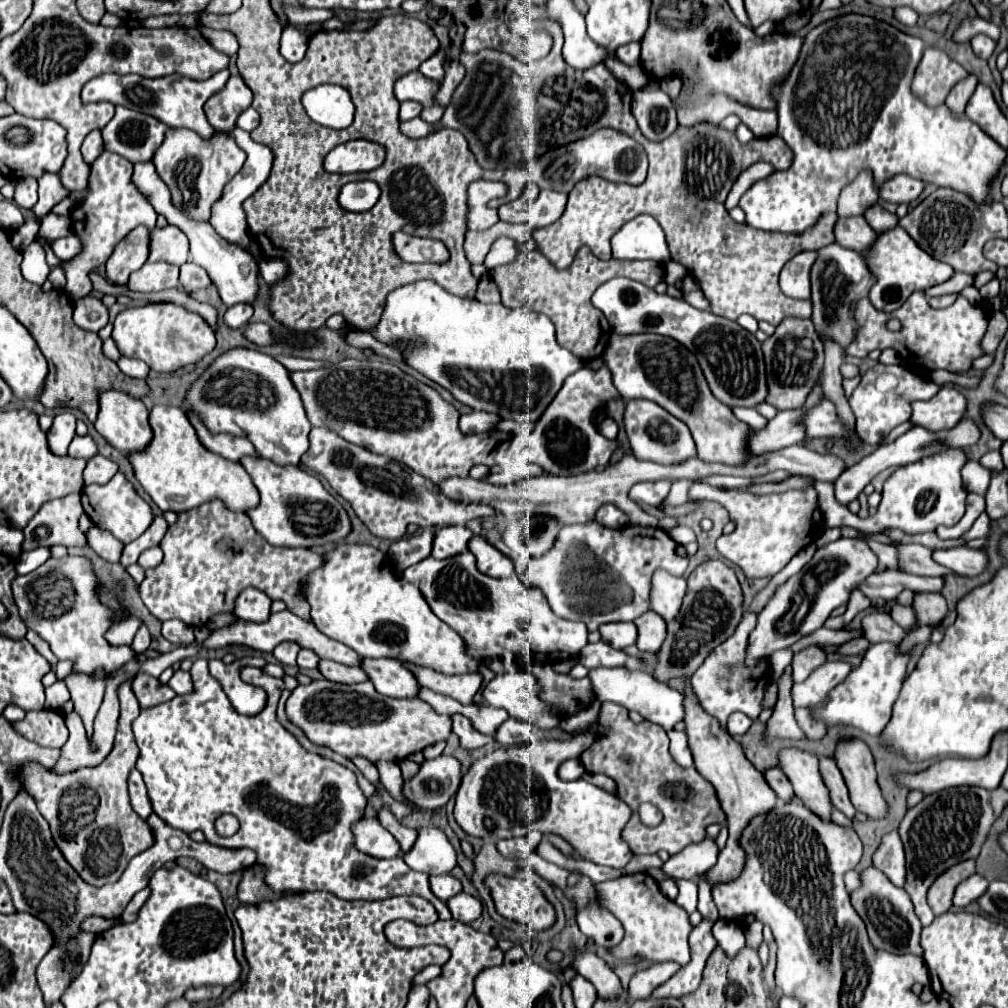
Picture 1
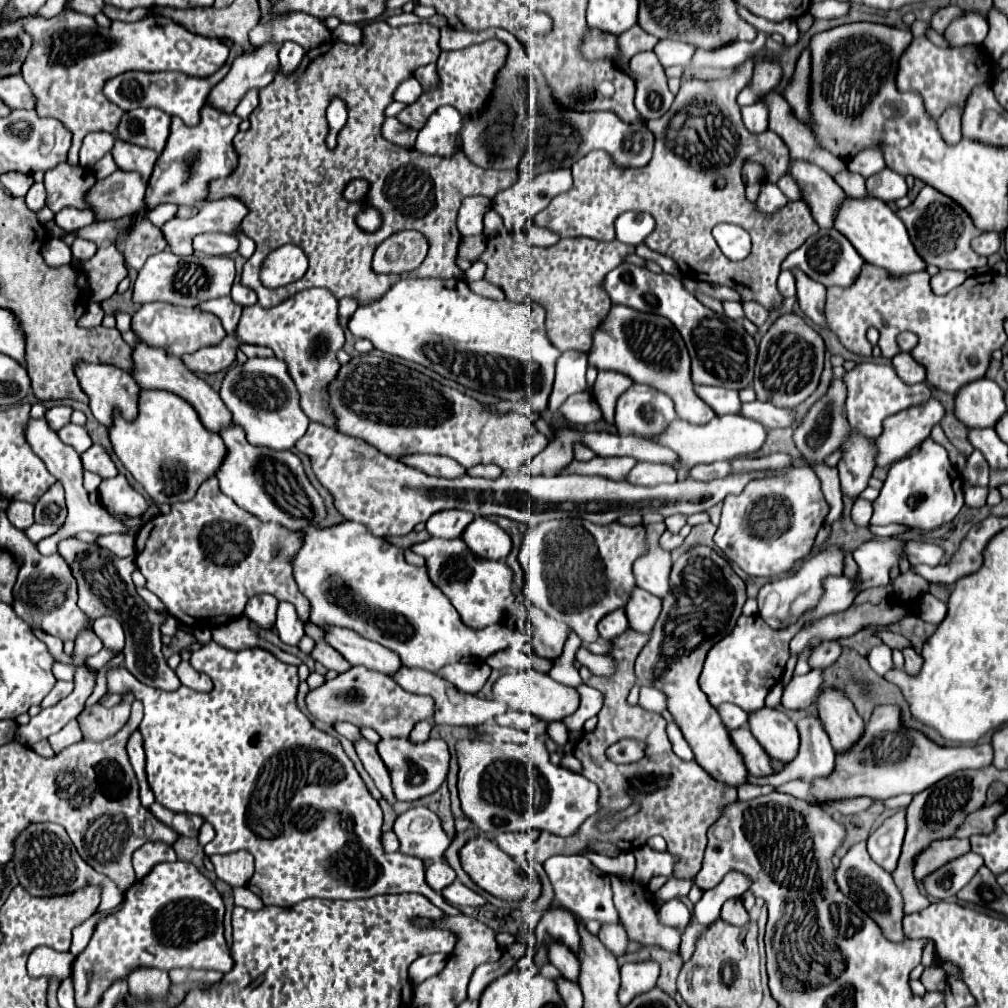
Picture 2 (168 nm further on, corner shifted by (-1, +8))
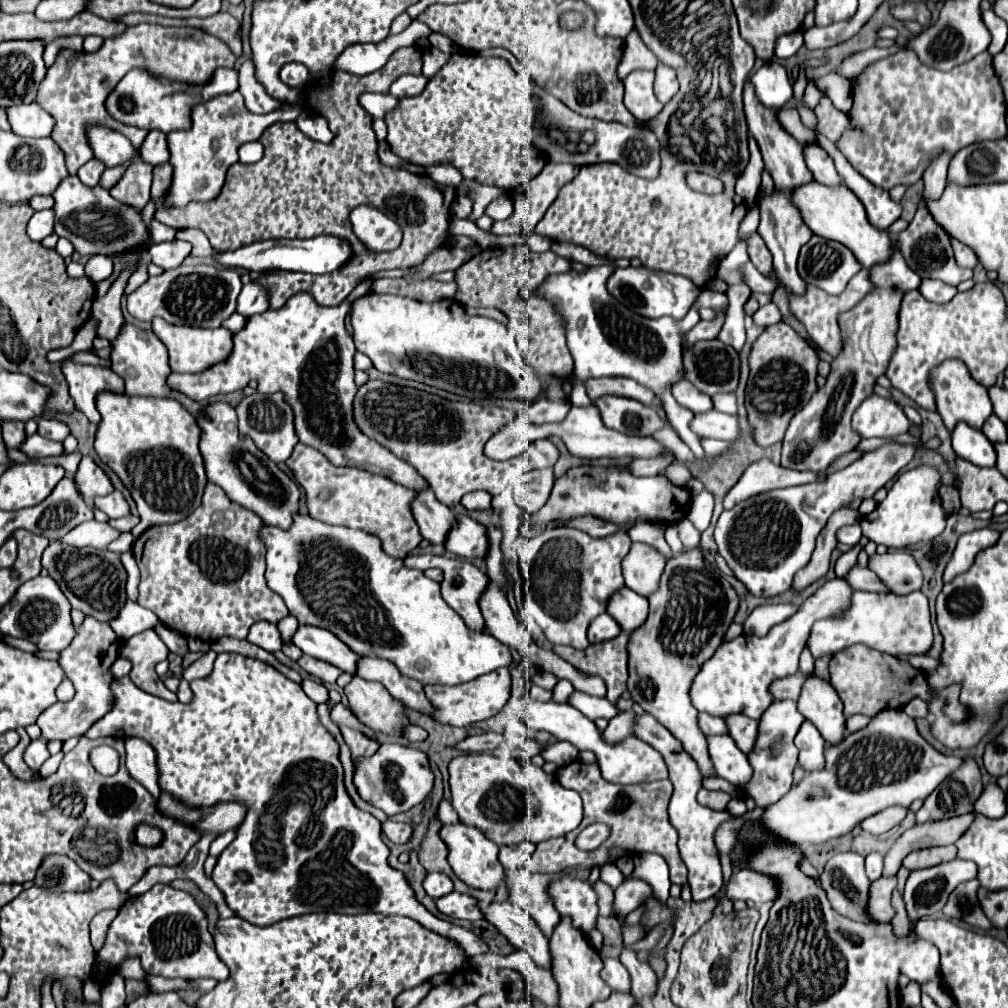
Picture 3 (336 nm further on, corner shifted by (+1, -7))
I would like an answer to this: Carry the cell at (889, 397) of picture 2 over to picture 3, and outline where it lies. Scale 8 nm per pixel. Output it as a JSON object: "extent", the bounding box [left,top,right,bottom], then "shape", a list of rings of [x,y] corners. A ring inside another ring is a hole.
{"extent":[853,394,911,438],"shape":[[[877,394],[867,398],[853,414],[853,430],[857,430],[863,438],[905,434],[909,426],[911,422],[903,410],[893,400],[885,400]]]}

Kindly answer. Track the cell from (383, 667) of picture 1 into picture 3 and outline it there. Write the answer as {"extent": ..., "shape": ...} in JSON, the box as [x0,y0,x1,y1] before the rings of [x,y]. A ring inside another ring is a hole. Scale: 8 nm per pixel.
{"extent":[291,626,359,674],"shape":[[[299,626],[291,640],[303,654],[331,662],[337,668],[341,668],[343,672],[355,674],[359,656],[347,644],[343,644],[337,636],[327,632],[325,628]]]}

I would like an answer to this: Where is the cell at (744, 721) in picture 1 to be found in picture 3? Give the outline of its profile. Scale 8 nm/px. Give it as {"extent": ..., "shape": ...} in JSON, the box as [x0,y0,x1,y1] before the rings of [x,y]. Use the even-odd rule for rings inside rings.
{"extent":[697,714,727,736],"shape":[[[699,714],[697,716],[697,724],[701,728],[701,732],[705,736],[715,736],[715,734],[727,734],[727,726],[725,726],[725,720],[723,718],[717,718],[717,716],[711,716],[711,714]]]}

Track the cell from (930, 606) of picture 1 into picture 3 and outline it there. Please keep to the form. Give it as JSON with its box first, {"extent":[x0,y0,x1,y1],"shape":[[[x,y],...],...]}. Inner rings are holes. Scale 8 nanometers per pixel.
{"extent":[845,564,889,592],"shape":[[[855,564],[845,576],[847,584],[851,584],[855,590],[867,590],[867,592],[889,592],[883,582],[867,568],[861,568],[859,564]]]}

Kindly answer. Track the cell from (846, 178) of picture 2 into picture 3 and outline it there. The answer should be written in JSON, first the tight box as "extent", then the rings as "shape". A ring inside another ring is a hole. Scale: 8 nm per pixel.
{"extent":[803,142,841,186],"shape":[[[807,142],[803,146],[803,156],[805,156],[805,164],[811,170],[813,178],[821,184],[827,186],[835,186],[841,184],[841,176],[835,170],[835,164],[831,160],[831,156],[827,156],[827,152],[823,152],[823,148],[815,142]]]}

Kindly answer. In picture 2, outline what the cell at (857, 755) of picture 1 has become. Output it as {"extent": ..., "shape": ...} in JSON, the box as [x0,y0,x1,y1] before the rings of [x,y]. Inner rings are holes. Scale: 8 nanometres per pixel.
{"extent":[819,689,865,753],"shape":[[[825,689],[819,697],[819,717],[831,739],[835,753],[847,753],[857,745],[865,731],[865,721],[853,709],[853,703],[835,689]]]}

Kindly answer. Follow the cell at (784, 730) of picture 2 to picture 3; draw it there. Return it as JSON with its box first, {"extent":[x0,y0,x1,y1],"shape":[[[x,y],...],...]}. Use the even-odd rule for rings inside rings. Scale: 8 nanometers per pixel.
{"extent":[725,716,757,754],"shape":[[[725,716],[725,720],[729,736],[735,740],[741,752],[749,754],[757,738],[757,720],[751,720],[747,716]]]}

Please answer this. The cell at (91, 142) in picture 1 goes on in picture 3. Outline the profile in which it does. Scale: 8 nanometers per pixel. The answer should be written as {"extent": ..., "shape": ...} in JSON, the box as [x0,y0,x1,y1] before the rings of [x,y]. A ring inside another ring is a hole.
{"extent":[77,158,105,188],"shape":[[[91,158],[87,164],[83,164],[83,166],[79,168],[77,176],[81,178],[81,182],[83,182],[85,186],[91,186],[91,188],[93,188],[93,186],[99,184],[99,178],[101,178],[103,170],[105,170],[105,164],[99,162],[97,158]]]}

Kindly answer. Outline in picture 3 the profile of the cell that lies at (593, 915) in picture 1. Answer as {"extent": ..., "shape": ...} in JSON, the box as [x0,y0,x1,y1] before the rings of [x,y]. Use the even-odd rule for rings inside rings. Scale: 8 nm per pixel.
{"extent":[601,958,631,992],"shape":[[[605,958],[603,964],[605,966],[601,970],[601,978],[611,988],[611,992],[629,992],[631,980],[627,968],[617,958]]]}

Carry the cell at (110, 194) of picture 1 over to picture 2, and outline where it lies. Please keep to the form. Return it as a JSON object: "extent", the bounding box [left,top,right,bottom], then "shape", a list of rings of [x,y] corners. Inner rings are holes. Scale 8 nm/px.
{"extent":[151,203,177,227],"shape":[[[171,203],[157,205],[157,207],[153,207],[153,211],[151,211],[151,223],[157,225],[157,227],[161,227],[165,221],[169,221],[169,219],[175,217],[175,211],[177,211],[177,207],[171,205]]]}

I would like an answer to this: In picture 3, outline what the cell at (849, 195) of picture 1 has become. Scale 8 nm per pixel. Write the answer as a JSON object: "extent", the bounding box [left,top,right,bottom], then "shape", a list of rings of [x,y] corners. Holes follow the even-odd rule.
{"extent":[835,38,1007,190],"shape":[[[897,38],[899,52],[881,58],[869,64],[853,84],[853,108],[849,112],[849,128],[835,142],[847,162],[859,170],[871,184],[889,190],[897,184],[911,186],[923,178],[927,164],[939,156],[939,152],[955,154],[961,148],[983,142],[983,140],[999,140],[1007,136],[1007,102],[1003,100],[1003,86],[999,84],[999,76],[993,68],[993,56],[989,52],[981,52],[973,60],[949,70],[941,72],[935,68],[927,68],[921,64],[917,54],[907,46],[907,38]]]}

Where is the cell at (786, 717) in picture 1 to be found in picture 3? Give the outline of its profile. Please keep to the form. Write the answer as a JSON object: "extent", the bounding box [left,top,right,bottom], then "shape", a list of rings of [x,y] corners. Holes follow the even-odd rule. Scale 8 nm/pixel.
{"extent":[807,590,933,658],"shape":[[[857,590],[855,596],[851,596],[851,612],[847,612],[847,616],[841,616],[839,620],[819,620],[813,626],[807,644],[815,658],[823,654],[835,654],[853,644],[865,644],[891,656],[925,654],[933,646],[927,598],[923,592],[895,596],[889,592],[877,594]]]}

